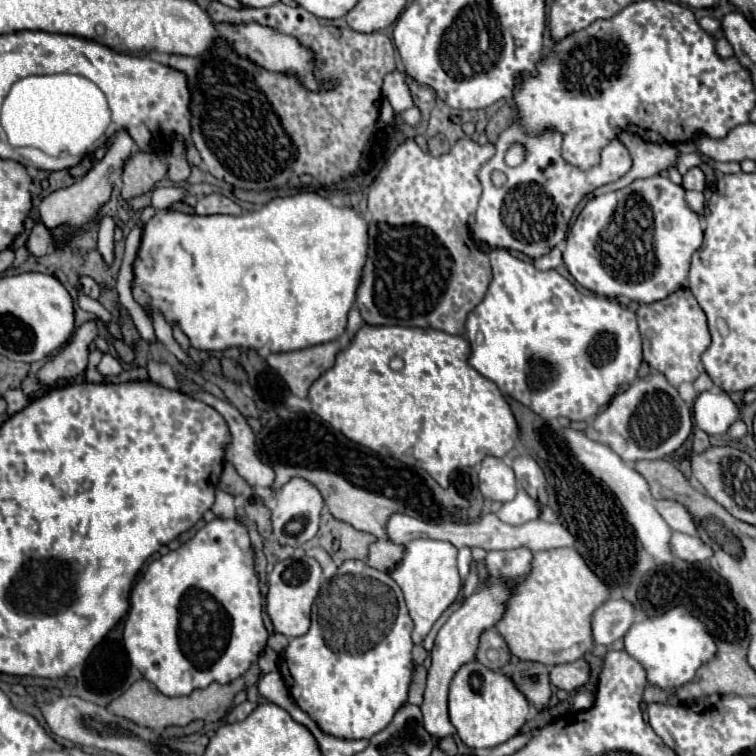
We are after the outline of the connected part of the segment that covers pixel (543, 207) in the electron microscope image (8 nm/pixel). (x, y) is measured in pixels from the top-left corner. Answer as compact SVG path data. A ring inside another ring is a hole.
M519 120L511 122L495 142L495 156L481 168L479 180L483 184L483 194L477 208L477 222L471 228L477 240L487 242L491 248L507 248L519 250L531 258L539 258L549 254L549 250L565 240L569 220L573 216L575 206L583 196L593 192L595 188L617 182L631 168L631 156L627 148L619 140L611 140L601 150L601 160L595 168L583 172L573 164L567 164L561 156L563 136L559 132L545 128L541 134L527 134ZM513 142L521 142L527 148L527 158L521 166L509 168L503 162L507 148ZM501 170L507 174L507 182L501 188L495 188L491 182L491 172Z

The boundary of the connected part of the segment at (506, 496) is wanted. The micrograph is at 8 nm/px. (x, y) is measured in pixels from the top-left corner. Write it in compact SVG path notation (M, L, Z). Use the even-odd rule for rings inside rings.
M487 456L479 464L479 488L487 500L509 502L517 494L517 480L513 468L497 456Z

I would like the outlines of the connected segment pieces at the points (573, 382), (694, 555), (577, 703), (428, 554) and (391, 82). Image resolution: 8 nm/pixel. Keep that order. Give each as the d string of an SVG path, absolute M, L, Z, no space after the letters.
M507 250L489 252L493 278L485 298L465 320L465 338L471 344L469 364L493 380L503 394L531 408L543 420L565 416L569 420L593 420L599 408L607 406L619 388L637 378L641 364L641 336L635 312L605 296L579 292L557 270L537 270L531 262L511 256Z
M681 532L671 534L671 552L673 552L673 556L687 560L687 562L707 560L713 554L711 548L699 536L689 536L689 534L681 534Z
M577 690L577 694L573 696L573 710L575 712L589 710L593 706L593 700L595 700L593 692L589 692L589 690Z
M411 540L405 544L403 558L391 572L391 578L399 584L409 614L415 622L413 642L421 644L427 632L431 630L431 626L435 624L435 620L443 614L443 610L451 602L455 602L459 594L461 580L457 572L457 548L451 542L443 542L443 540Z
M391 72L385 76L383 82L383 98L391 102L395 112L403 112L405 108L413 106L413 98L409 94L409 88L405 84L405 76L401 72Z

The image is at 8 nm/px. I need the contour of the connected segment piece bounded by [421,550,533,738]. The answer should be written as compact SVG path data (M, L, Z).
M509 550L509 552L489 552L485 562L489 568L489 578L485 580L485 584L481 584L481 588L477 588L477 592L467 598L467 602L455 610L451 614L451 618L441 626L437 638L435 638L435 646L431 650L431 668L429 668L429 676L427 676L427 688L423 694L423 704L421 704L421 712L423 712L423 728L427 728L427 732L431 732L433 738L443 738L443 736L451 736L455 734L453 724L449 722L447 716L447 692L449 692L449 682L453 680L455 672L475 660L475 650L479 644L479 636L481 632L493 628L497 624L497 620L503 616L505 610L505 602L511 594L513 582L527 574L531 570L531 550Z

